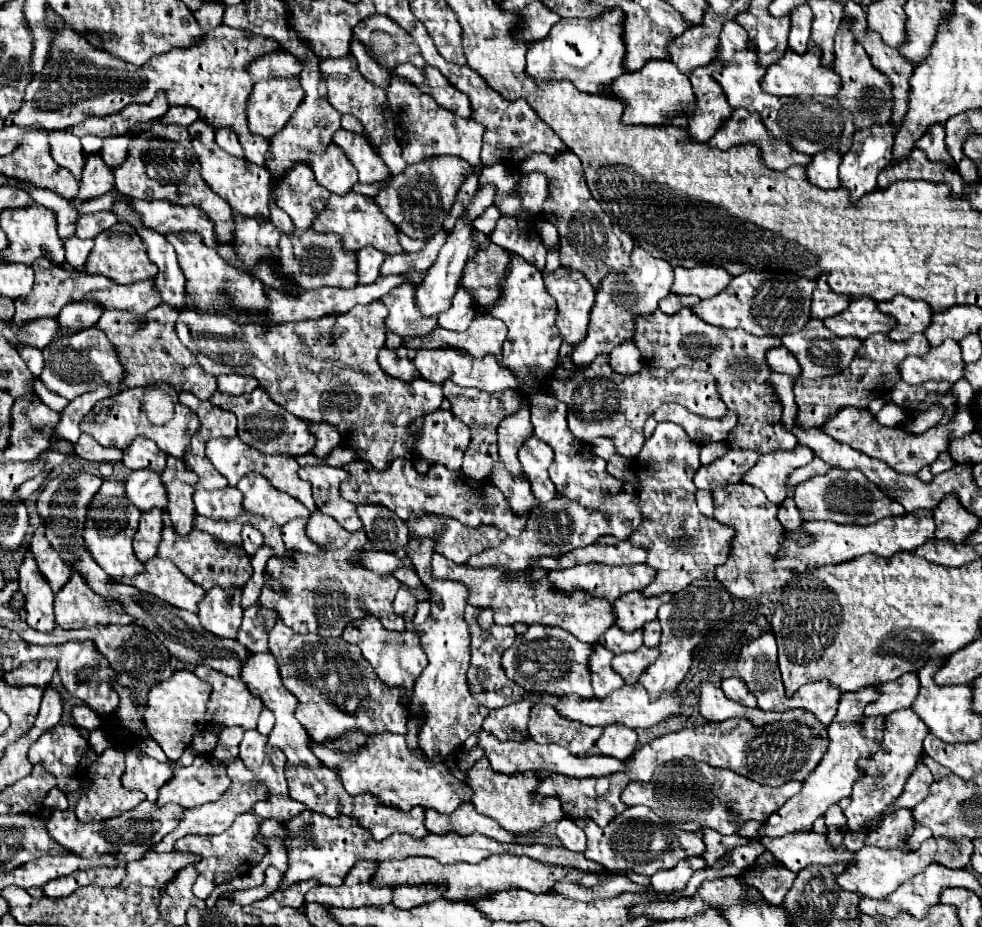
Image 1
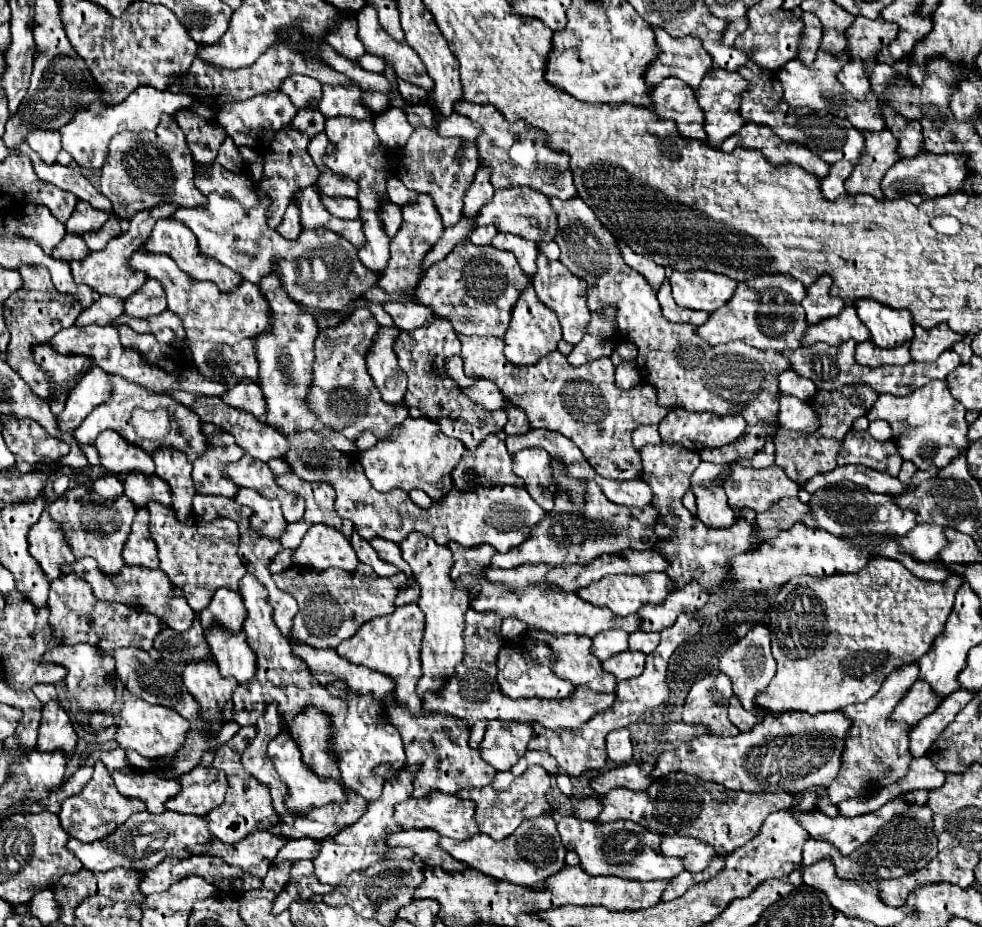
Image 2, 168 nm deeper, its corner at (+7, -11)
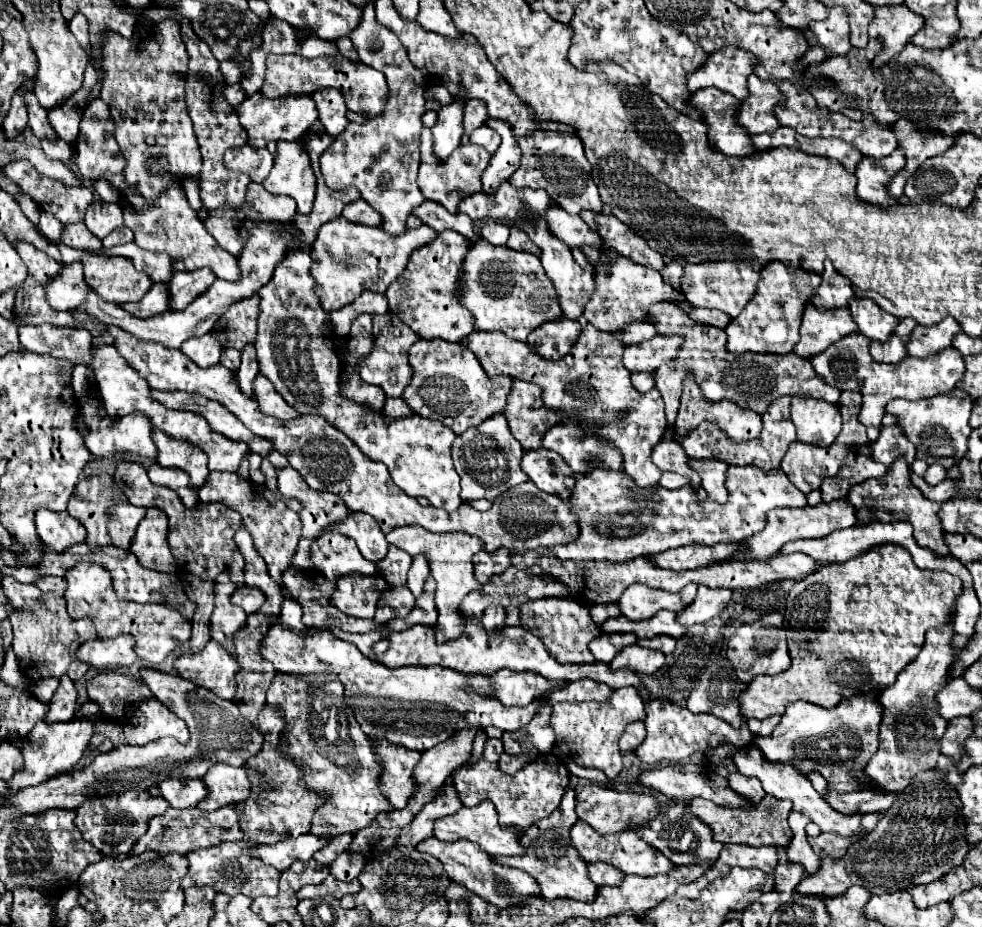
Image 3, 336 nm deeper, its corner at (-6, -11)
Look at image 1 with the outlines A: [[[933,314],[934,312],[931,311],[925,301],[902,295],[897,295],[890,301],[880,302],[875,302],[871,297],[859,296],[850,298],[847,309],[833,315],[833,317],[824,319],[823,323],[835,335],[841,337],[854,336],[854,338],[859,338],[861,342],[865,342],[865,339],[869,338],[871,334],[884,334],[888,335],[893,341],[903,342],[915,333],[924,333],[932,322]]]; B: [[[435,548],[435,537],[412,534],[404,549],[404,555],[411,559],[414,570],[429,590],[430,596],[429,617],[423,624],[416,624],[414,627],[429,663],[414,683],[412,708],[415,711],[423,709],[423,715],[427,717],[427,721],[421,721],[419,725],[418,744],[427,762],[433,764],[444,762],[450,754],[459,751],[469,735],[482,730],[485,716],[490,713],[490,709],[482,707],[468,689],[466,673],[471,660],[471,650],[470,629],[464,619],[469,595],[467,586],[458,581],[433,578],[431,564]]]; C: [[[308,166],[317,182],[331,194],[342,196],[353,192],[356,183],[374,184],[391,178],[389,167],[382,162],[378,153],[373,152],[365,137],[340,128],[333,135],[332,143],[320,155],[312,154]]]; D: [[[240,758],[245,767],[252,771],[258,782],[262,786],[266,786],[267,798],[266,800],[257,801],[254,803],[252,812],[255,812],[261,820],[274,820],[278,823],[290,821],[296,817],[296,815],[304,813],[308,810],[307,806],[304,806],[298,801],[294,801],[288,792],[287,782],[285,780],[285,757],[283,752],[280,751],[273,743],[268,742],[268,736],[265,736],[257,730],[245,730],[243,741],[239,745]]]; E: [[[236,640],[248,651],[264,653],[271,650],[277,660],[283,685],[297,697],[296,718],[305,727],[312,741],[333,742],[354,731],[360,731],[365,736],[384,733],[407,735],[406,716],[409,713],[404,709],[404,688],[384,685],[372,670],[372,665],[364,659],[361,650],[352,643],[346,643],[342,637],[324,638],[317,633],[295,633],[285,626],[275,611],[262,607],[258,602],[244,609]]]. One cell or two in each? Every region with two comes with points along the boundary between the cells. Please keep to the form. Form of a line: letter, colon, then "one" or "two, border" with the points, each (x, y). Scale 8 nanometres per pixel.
A: two, border (878, 302), (877, 307), (882, 312), (890, 315), (894, 321), (892, 329), (888, 334)
B: one
C: two, border (332, 142), (342, 150), (352, 164), (357, 173), (358, 182)
D: one
E: two, border (278, 618), (267, 632), (268, 649)

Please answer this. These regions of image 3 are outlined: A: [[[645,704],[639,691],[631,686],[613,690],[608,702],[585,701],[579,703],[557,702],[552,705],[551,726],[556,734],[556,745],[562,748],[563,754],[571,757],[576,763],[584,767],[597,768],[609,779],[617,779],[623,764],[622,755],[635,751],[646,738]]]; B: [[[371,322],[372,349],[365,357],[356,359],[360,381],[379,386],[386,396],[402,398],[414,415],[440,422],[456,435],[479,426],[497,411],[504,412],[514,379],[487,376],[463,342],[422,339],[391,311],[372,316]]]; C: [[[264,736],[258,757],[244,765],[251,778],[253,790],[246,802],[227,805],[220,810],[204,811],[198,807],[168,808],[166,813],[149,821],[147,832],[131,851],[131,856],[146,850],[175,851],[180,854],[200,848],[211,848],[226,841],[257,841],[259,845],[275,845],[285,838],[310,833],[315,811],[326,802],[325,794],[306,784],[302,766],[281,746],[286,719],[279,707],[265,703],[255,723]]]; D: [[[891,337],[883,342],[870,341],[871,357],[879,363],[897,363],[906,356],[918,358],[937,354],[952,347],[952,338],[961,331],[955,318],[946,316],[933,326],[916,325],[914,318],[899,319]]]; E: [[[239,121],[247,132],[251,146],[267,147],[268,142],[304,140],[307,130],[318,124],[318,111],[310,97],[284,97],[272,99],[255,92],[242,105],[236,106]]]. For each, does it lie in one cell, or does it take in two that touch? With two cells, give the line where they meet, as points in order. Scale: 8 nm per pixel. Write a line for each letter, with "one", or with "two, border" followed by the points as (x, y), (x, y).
A: two, border (643, 721), (632, 721), (620, 735), (618, 746), (623, 753)
B: two, border (420, 338), (407, 351), (407, 364), (410, 367), (411, 374), (400, 396)
C: two, border (233, 806), (241, 813), (239, 827), (244, 838)
D: two, border (916, 325), (910, 331), (909, 337), (905, 342), (905, 351), (908, 354)
E: one

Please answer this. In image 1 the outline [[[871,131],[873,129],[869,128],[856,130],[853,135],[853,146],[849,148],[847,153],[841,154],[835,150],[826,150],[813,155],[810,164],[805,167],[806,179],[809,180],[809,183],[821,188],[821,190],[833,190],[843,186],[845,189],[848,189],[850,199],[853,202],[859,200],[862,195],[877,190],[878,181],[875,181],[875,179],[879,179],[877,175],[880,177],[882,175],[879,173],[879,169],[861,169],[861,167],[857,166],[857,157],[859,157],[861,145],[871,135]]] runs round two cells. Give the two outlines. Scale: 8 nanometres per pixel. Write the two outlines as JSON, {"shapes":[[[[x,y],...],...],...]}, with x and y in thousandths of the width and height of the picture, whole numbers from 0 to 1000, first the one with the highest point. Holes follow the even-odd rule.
{"shapes":[[[[881,138],[872,140],[869,146],[869,157],[863,165],[858,166],[856,178],[854,179],[856,201],[864,204],[866,215],[869,218],[875,216],[878,210],[893,205],[894,195],[891,195],[893,189],[897,191],[895,182],[877,182],[873,179],[873,169],[877,163],[879,152],[887,146],[889,139]]],[[[841,162],[827,168],[824,178],[820,180],[821,193],[836,205],[848,205],[856,201],[854,179],[858,166],[850,162]]]]}

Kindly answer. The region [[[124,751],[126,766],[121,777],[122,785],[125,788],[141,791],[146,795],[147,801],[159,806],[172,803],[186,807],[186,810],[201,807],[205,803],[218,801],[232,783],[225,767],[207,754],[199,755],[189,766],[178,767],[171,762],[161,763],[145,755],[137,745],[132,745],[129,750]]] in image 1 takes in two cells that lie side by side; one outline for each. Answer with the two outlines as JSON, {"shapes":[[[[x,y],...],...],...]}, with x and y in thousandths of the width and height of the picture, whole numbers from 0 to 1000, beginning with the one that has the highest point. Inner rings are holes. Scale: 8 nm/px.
{"shapes":[[[[140,804],[126,809],[128,826],[124,834],[123,845],[127,850],[144,853],[149,863],[159,867],[161,854],[177,837],[178,825],[164,823],[148,814]]],[[[214,814],[202,816],[195,825],[177,828],[176,839],[161,854],[160,868],[181,867],[189,874],[222,864],[236,843],[229,827]]]]}

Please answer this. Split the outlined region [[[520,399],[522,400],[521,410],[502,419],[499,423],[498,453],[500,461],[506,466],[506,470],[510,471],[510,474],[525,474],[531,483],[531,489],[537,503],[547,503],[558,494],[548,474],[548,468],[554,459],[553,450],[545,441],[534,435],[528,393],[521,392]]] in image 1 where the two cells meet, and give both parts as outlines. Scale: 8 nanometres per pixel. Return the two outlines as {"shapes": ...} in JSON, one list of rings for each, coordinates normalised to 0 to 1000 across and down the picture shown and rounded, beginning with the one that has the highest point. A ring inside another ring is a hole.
{"shapes":[[[[531,423],[531,442],[511,452],[507,462],[507,489],[509,497],[515,503],[519,511],[533,511],[531,499],[527,495],[529,483],[537,472],[544,469],[544,461],[540,451],[540,436],[538,424]]],[[[541,469],[529,483],[527,495],[533,511],[541,521],[547,543],[561,540],[568,532],[558,511],[558,505],[564,495],[560,480],[545,469]]]]}

